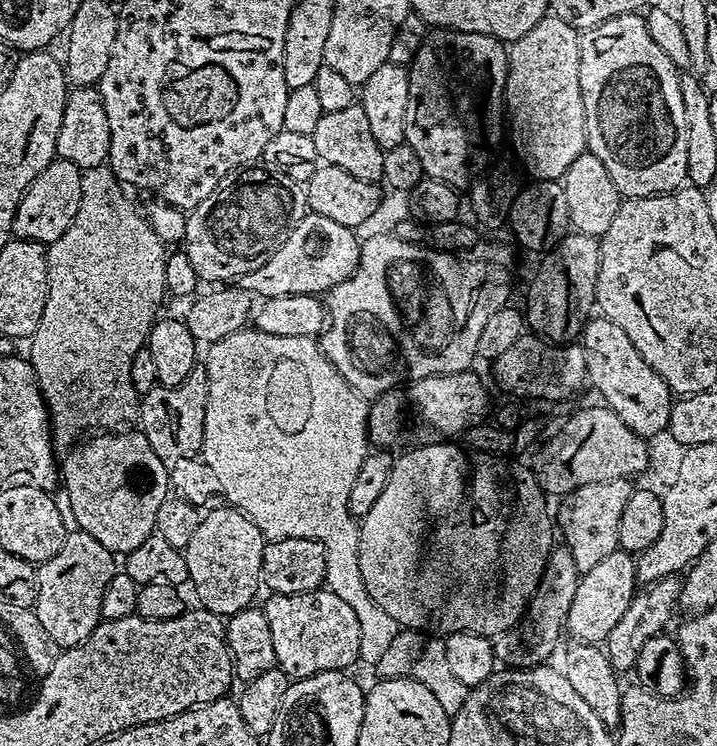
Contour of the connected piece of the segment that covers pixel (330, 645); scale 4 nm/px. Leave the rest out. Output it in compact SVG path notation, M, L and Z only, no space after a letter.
M317 590L315 592L303 592L302 594L272 594L267 597L269 600L262 604L264 609L264 613L266 614L266 623L270 626L270 635L272 641L274 642L274 658L276 659L276 667L280 668L287 674L289 681L301 680L302 678L310 678L314 674L322 674L323 672L342 672L348 669L351 669L351 664L354 665L359 661L360 655L358 654L358 618L354 614L354 610L350 610L350 606L346 606L346 602L342 602L342 598L338 598L338 594L334 594L333 592L327 590Z

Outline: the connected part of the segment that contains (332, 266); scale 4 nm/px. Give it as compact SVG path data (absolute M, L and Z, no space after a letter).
M306 215L263 266L240 276L238 286L256 298L282 294L327 294L331 288L338 286L338 282L346 282L358 266L361 241L356 240L356 235L353 229L333 222L331 218Z

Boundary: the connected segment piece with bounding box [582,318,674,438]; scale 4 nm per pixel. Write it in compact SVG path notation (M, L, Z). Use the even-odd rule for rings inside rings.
M592 318L585 323L582 347L586 358L587 379L600 391L605 405L611 408L637 436L653 438L668 426L674 403L673 393L662 377L634 350L634 342L626 338L626 330L603 318Z

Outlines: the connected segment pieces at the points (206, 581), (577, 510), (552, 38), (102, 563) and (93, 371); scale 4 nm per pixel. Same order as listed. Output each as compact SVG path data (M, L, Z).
M231 506L203 513L194 538L183 548L188 567L187 583L196 591L199 607L227 618L253 603L256 587L261 587L260 571L266 543L249 516Z
M631 479L611 480L610 482L590 482L590 486L578 486L578 490L569 492L559 501L560 509L555 509L554 520L558 532L564 535L563 547L574 554L574 562L578 562L580 573L594 570L606 554L614 554L620 548L618 542L618 525L622 522L622 510L626 510L626 502L630 502L630 494L634 490Z
M546 15L538 22L538 26L534 26L534 30L526 30L526 34L522 34L522 38L511 41L508 53L508 77L504 83L504 103L506 105L507 115L512 115L512 128L516 131L516 140L524 147L524 156L528 159L528 164L532 167L533 177L540 180L560 180L566 174L566 170L570 170L570 162L574 162L574 158L578 158L578 154L582 154L588 146L588 131L586 130L586 114L582 106L582 86L580 85L580 38L581 33L577 29L572 28L566 22L562 22L562 18L554 15Z
M74 530L67 535L60 552L54 558L39 565L34 610L38 614L38 620L45 627L46 634L49 634L51 640L59 649L63 650L80 645L101 623L102 595L105 593L106 586L109 585L110 578L115 576L114 560L116 560L115 555L108 547L103 546L102 542L98 542L93 535Z
M107 163L99 164L93 168L85 168L81 171L82 178L82 202L78 202L78 214L74 214L74 222L70 222L70 230L62 234L53 244L47 245L48 249L48 293L46 294L46 310L42 310L42 322L38 322L38 330L30 338L32 344L32 356L30 363L32 369L36 371L36 377L40 383L40 393L44 396L44 403L48 405L48 415L50 417L50 427L55 443L68 444L72 446L85 435L87 428L92 430L112 430L123 420L128 420L137 415L138 394L130 382L130 362L138 350L145 347L148 332L152 329L154 321L157 319L156 307L160 304L160 299L165 299L166 289L164 287L164 257L166 255L166 245L163 240L154 234L154 230L148 225L147 219L128 201L128 196L123 192L121 181L117 180Z

